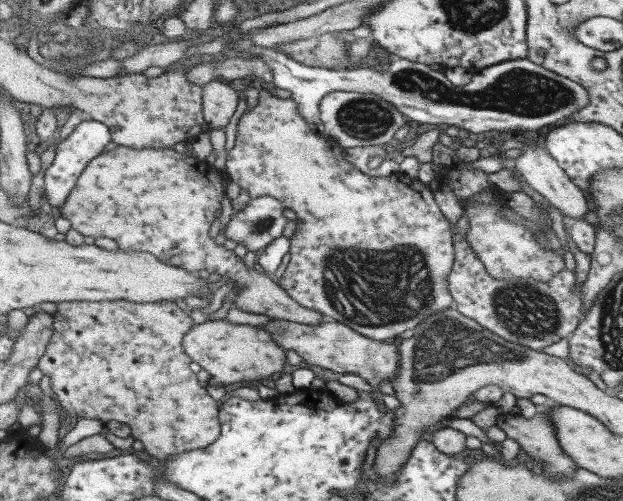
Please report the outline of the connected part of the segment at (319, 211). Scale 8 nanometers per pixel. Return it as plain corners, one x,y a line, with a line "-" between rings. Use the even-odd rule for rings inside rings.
261,89
258,102
240,118
236,144
228,153
228,160
224,166
229,173
231,181
245,190
251,199
264,196
275,197
278,201
283,202
287,208
291,208
297,215
296,222
298,226
296,235
291,237
289,265
279,279
279,284
284,286
285,291
297,303
309,309
316,309
325,315
327,320
348,325
357,333
375,340
395,338
399,333
403,333
407,329
414,330
423,320
430,318
434,313
453,308
455,303
448,288
449,273
451,273
453,263
455,263
455,247
453,247
453,234
451,233
453,227
441,206
436,202
430,187
428,186
425,189
423,182
420,182
418,179
409,179
409,177
399,172
391,174
389,177
369,177
369,175
365,175
357,167
353,167
351,163
345,161
344,149
336,145
330,137
323,137
323,135
311,131
309,123
305,121
305,117
299,111
300,105
293,97
275,97
272,90
-
329,260
340,260
343,263
341,265
333,265
333,267
331,265
323,265
323,261

